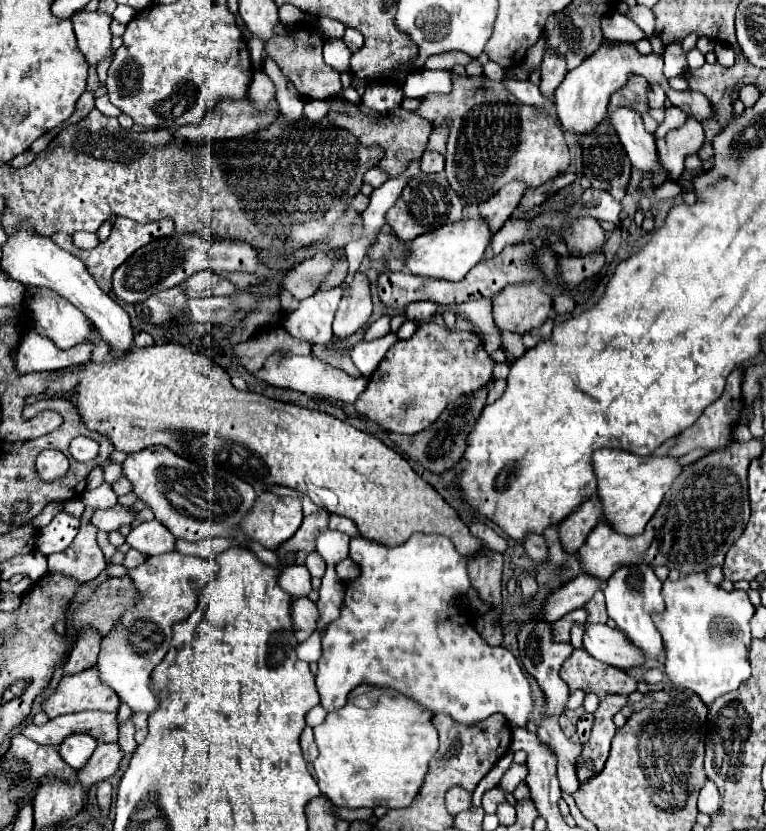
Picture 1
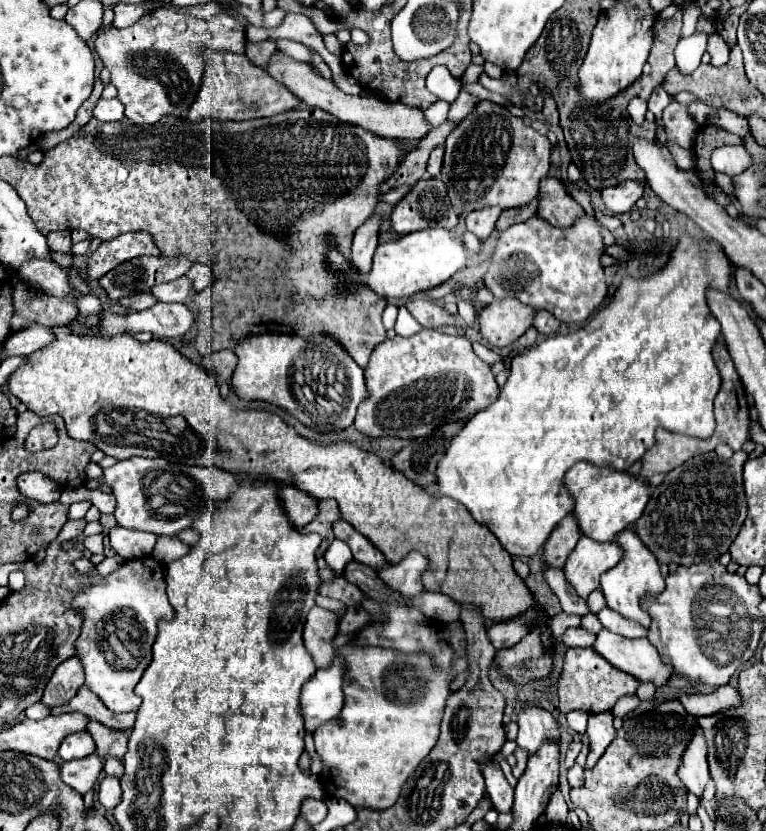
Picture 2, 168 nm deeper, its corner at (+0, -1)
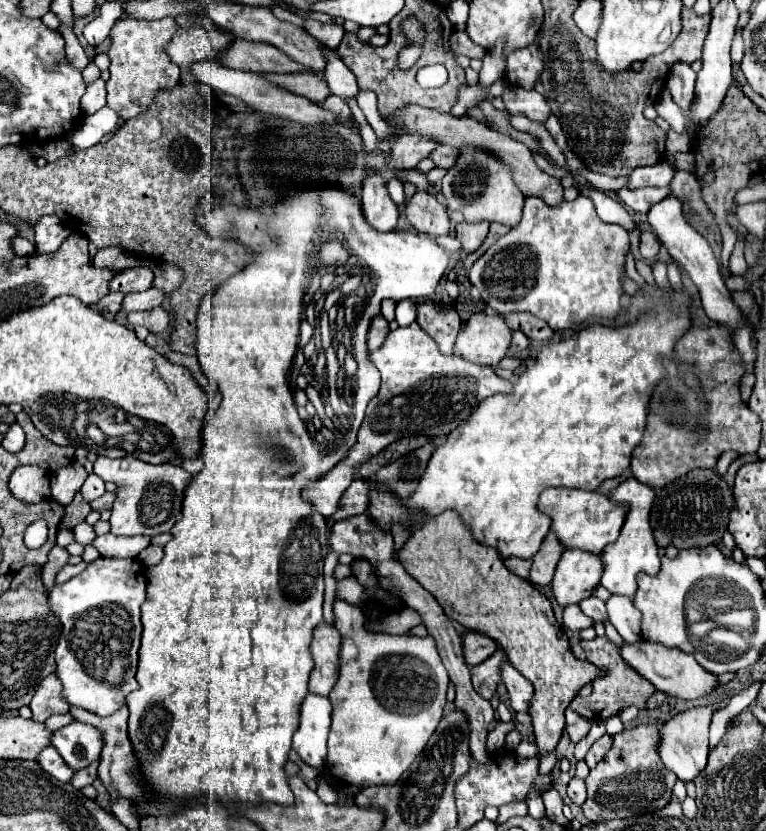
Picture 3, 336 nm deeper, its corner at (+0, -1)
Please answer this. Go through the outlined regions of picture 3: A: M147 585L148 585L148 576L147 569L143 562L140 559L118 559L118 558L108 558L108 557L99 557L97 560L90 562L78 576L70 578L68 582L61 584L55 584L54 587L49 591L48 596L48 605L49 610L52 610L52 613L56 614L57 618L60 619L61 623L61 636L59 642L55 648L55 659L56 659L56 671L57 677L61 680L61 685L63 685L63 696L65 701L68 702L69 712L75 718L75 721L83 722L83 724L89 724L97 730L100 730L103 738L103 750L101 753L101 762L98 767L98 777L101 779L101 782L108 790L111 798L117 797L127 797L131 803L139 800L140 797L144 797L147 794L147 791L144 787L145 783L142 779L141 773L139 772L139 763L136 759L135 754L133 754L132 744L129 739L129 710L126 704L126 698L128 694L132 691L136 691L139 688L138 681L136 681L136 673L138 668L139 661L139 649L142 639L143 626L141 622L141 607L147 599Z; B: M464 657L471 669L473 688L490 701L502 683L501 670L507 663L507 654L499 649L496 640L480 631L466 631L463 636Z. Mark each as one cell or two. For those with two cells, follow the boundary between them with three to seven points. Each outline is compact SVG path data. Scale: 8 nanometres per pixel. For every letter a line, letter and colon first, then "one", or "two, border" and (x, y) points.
A: two, border (69, 705), (72, 704), (103, 716), (107, 716), (125, 705)
B: two, border (498, 649), (480, 663), (470, 667)

